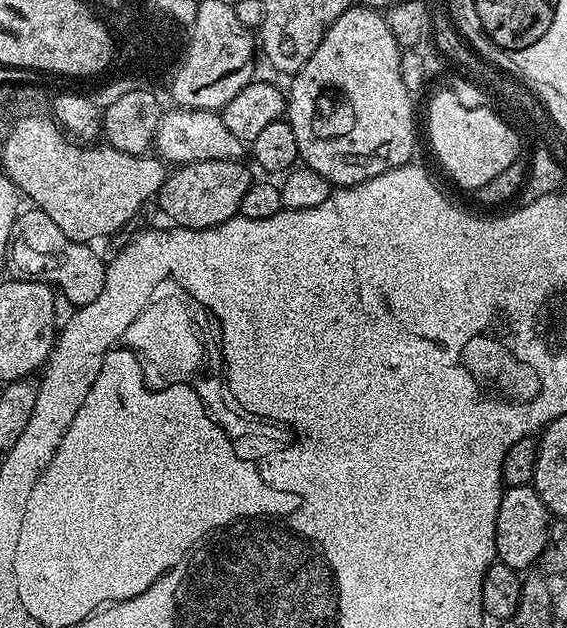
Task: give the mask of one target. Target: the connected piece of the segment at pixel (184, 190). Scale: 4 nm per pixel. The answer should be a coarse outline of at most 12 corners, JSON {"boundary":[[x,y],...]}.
{"boundary":[[235,159],[169,170],[158,204],[201,231],[233,219],[254,175]]}

